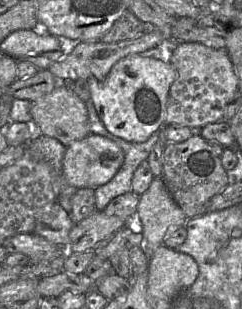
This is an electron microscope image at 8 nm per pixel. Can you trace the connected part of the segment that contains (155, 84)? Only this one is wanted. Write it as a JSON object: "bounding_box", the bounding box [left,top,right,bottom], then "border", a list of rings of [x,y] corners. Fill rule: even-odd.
{"bounding_box":[90,54,176,143],"border":[[[133,54],[116,62],[103,80],[90,77],[90,97],[111,134],[128,142],[142,143],[163,128],[169,90],[176,77],[170,62]]]}

